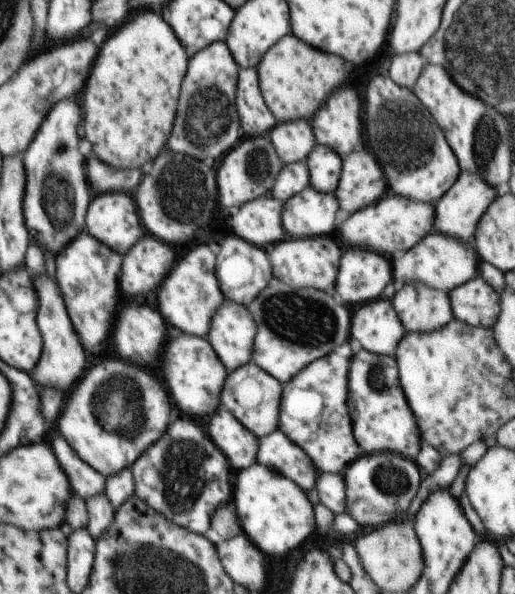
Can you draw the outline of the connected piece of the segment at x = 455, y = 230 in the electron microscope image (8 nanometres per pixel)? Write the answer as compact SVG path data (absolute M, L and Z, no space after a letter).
M461 171L454 186L433 205L434 232L442 232L446 236L462 240L475 248L475 232L478 221L497 198L498 192L486 182L486 176L482 176L482 172Z

